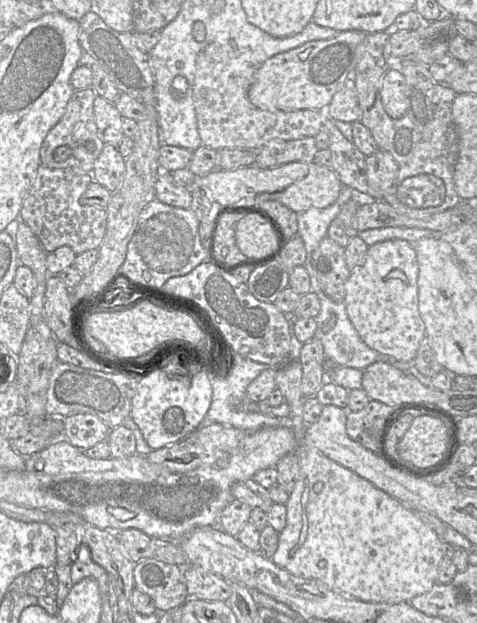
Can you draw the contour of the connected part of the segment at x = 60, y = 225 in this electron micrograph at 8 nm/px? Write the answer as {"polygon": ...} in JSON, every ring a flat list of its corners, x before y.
{"polygon":[[40,164,36,178,22,203,19,220,32,230,47,254,52,253,59,247,68,246,78,255,98,249,101,245,107,225,106,208,83,206,79,202,80,197,92,181,92,174,65,169,49,169]]}

